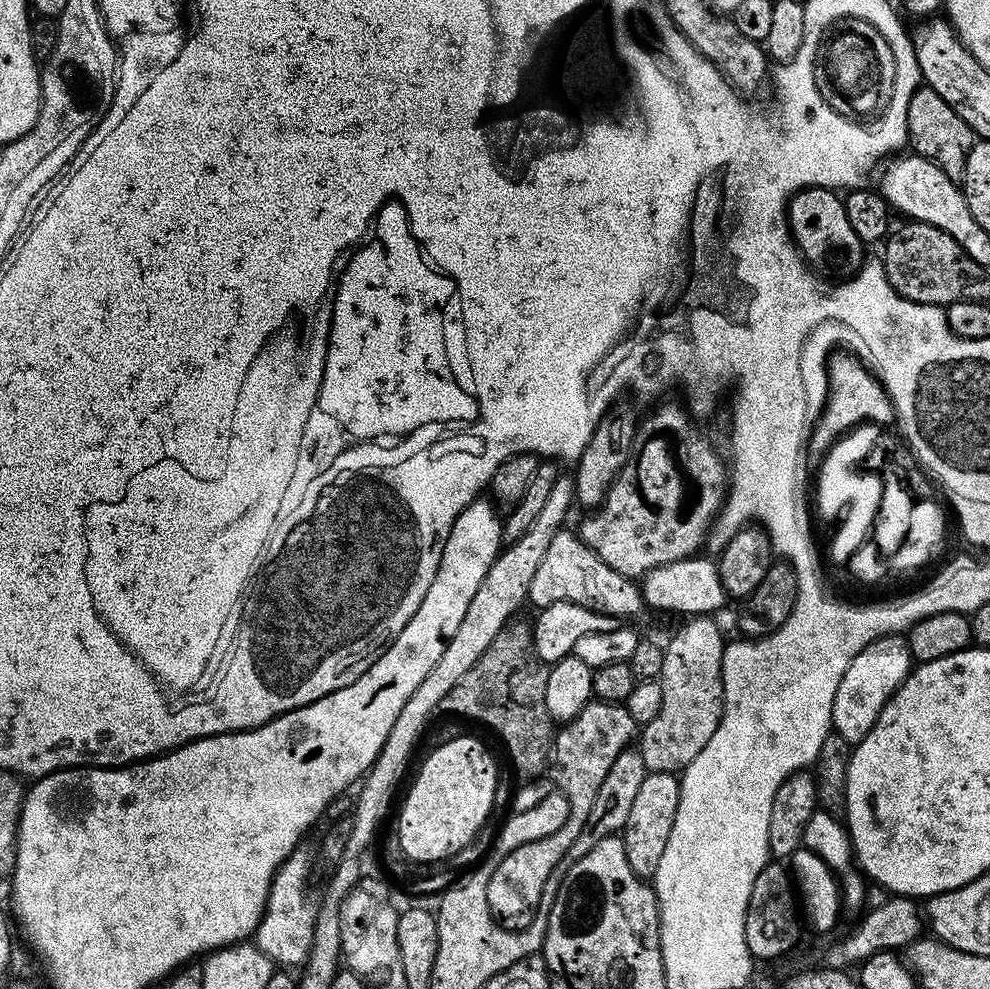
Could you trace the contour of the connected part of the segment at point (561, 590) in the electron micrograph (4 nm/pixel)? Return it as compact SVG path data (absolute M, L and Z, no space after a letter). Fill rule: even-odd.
M568 528L560 529L558 534L554 536L553 541L550 542L550 547L546 550L546 555L542 558L542 563L538 566L533 581L530 582L530 590L528 591L529 603L533 603L535 605L534 608L539 610L548 605L553 605L554 602L570 601L576 605L584 605L587 609L594 610L595 613L614 616L618 620L632 618L640 615L643 611L645 612L646 605L641 587L631 577L618 574L616 570L611 570L586 546L575 531L570 532L569 530Z

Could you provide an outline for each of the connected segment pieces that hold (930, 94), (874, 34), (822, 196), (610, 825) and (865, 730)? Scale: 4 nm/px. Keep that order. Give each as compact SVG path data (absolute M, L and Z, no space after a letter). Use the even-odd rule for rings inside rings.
M921 86L910 98L908 111L908 144L915 155L926 158L946 174L946 178L960 182L966 174L966 158L974 143L974 133L939 94L927 86Z
M840 20L823 37L816 56L816 80L822 95L844 96L842 111L849 118L864 118L883 113L894 86L894 54L868 20Z
M803 188L788 201L788 227L795 247L828 278L851 278L863 266L866 244L858 238L844 209L844 201L830 188Z
M630 746L622 754L618 754L618 762L610 766L610 774L606 774L606 782L602 782L602 790L598 790L598 798L594 798L594 810L590 810L590 818L586 818L586 826L580 838L574 842L574 846L570 846L570 850L566 850L562 862L558 862L558 866L554 866L554 874L550 874L550 882L544 891L545 905L550 906L554 902L562 878L568 873L570 866L574 866L574 862L586 858L586 854L590 854L590 850L594 850L594 846L602 838L623 833L626 818L634 806L634 797L638 794L638 786L642 786L645 774L644 759L635 747Z
M903 635L883 636L858 654L854 662L842 674L842 682L838 682L838 690L834 694L834 710L832 711L832 732L842 737L849 746L855 746L870 734L874 722L878 722L878 714L882 714L882 706L896 693L898 686L914 667L914 661L908 641Z

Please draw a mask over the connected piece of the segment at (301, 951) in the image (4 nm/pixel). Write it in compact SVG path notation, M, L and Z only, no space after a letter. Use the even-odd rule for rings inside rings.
M297 850L290 853L272 880L268 904L264 908L264 917L260 919L260 925L254 933L254 943L277 965L300 966L308 959L318 907L317 901L308 897L308 871L311 868L312 864L304 850Z

